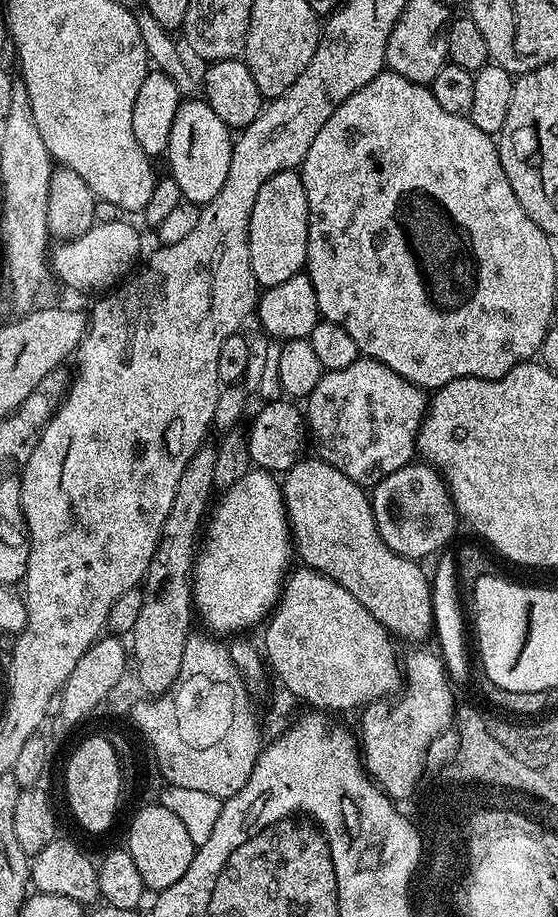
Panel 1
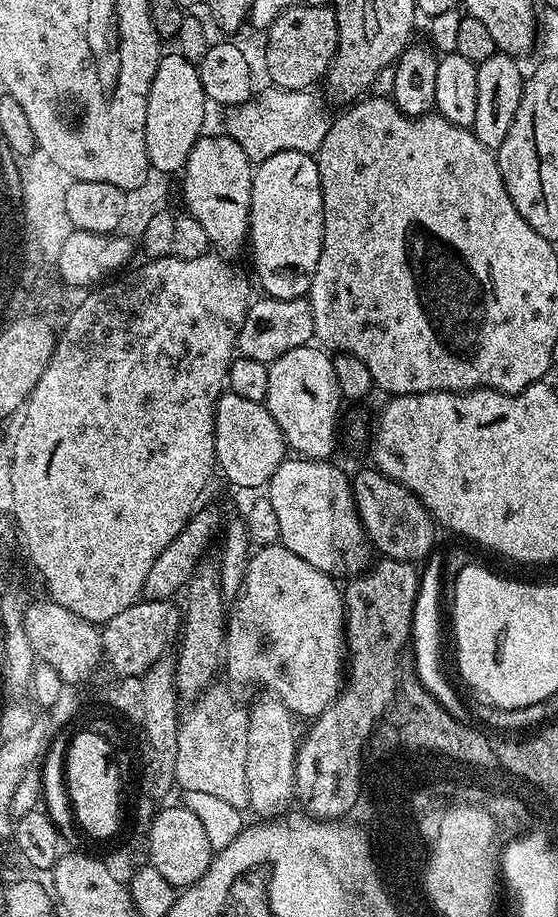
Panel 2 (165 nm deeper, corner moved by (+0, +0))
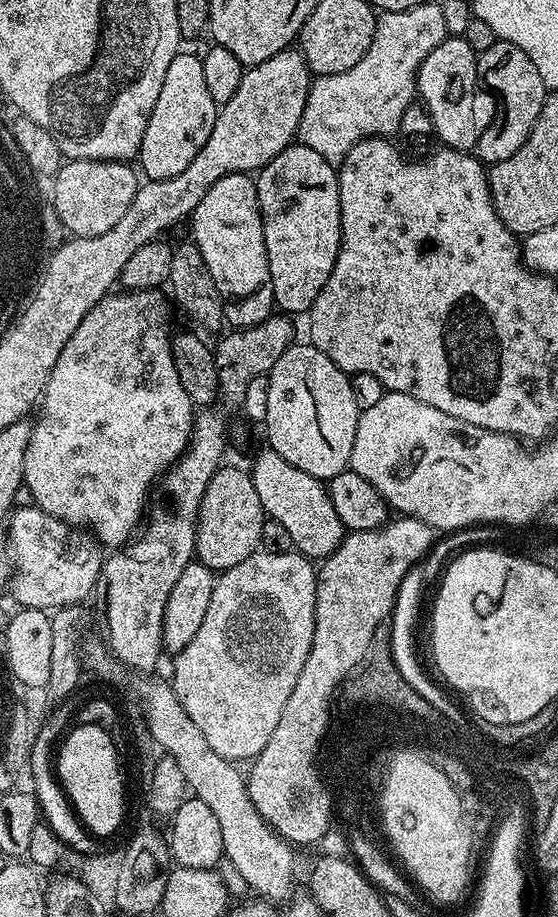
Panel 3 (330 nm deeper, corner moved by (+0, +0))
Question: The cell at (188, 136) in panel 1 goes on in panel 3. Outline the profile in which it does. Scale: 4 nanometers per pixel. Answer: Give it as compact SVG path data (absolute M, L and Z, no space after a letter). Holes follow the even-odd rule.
M242 172L218 178L192 212L191 224L191 239L198 250L202 250L206 270L210 270L210 278L214 278L218 294L224 299L225 321L232 324L233 329L249 328L273 315L270 262L266 258L266 238L255 179Z

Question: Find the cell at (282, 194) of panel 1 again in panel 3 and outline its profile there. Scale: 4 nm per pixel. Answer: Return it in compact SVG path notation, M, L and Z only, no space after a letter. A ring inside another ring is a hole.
M293 142L260 169L255 181L275 307L284 314L307 313L326 286L340 253L342 214L337 169L310 146Z

